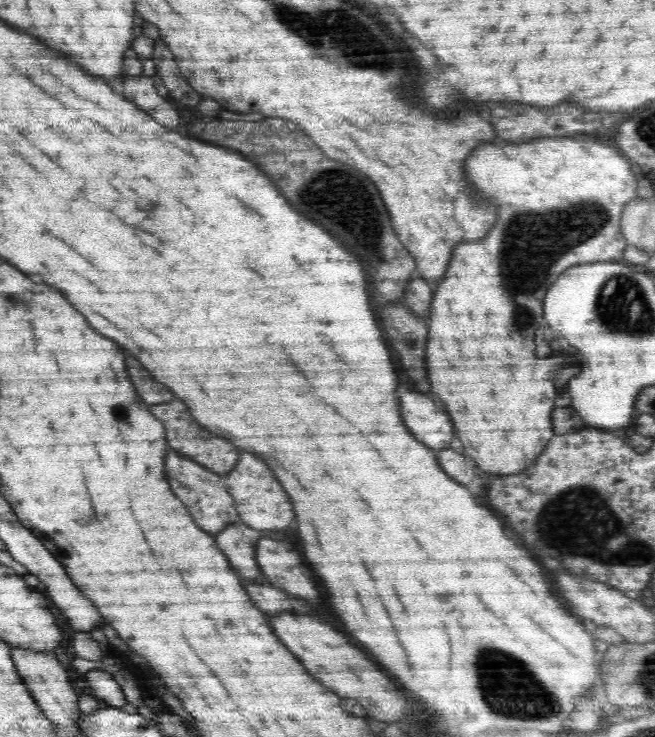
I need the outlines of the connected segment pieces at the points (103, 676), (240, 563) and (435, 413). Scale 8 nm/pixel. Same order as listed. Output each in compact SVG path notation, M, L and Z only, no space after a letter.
M93 669L85 674L85 680L91 688L93 697L103 705L122 708L127 700L114 677L107 671Z
M241 521L228 525L228 528L221 532L222 534L216 536L216 542L218 542L220 550L228 556L230 564L244 578L242 584L246 584L248 580L262 582L262 580L258 580L261 569L256 560L256 544L262 538L262 532L242 524Z
M404 392L400 396L402 402L402 418L414 438L428 448L450 448L454 438L454 428L450 416L436 408L436 402L424 394Z

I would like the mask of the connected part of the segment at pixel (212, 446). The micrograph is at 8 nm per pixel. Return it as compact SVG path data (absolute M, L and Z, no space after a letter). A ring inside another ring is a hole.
M172 400L168 404L160 404L160 406L152 406L150 408L152 414L162 420L164 428L166 428L166 440L170 444L170 450L178 450L182 456L190 456L190 460L201 464L208 470L212 470L217 475L225 476L226 472L230 472L236 462L238 462L238 448L234 448L228 440L224 438L218 438L218 436L212 436L208 430L204 430L198 422L194 422L194 418L190 416L190 412L186 410L184 402L180 400Z

